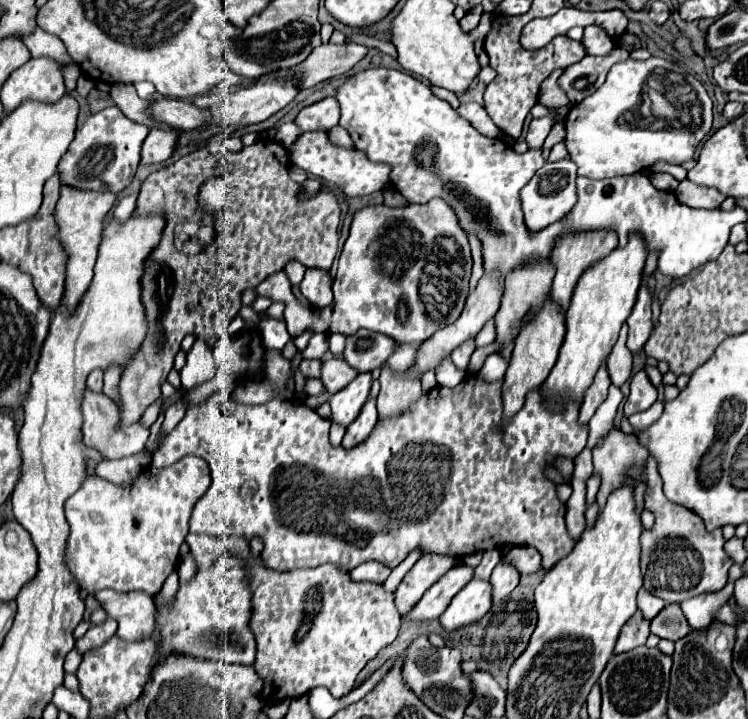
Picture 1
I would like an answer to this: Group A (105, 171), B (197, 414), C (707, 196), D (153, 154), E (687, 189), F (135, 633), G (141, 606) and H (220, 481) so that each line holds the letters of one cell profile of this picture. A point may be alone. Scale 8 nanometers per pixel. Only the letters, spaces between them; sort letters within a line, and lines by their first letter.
A
B H
C E
D
F G

